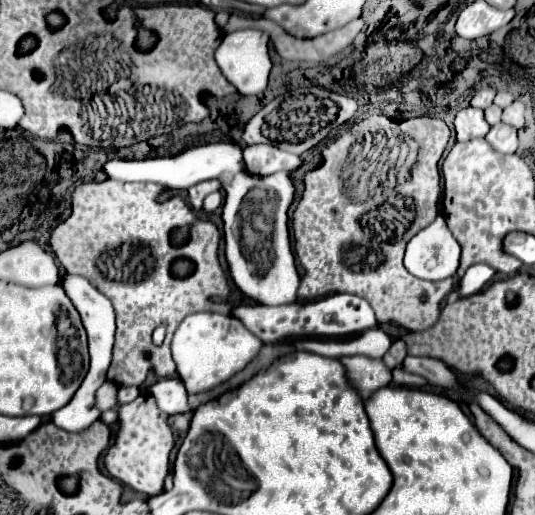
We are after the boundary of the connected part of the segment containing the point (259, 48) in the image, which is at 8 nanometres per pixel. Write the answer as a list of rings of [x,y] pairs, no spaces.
[[[242,29],[226,34],[215,51],[215,60],[224,77],[242,93],[242,95],[260,95],[268,85],[268,73],[272,61],[268,55],[268,33],[258,29]]]

